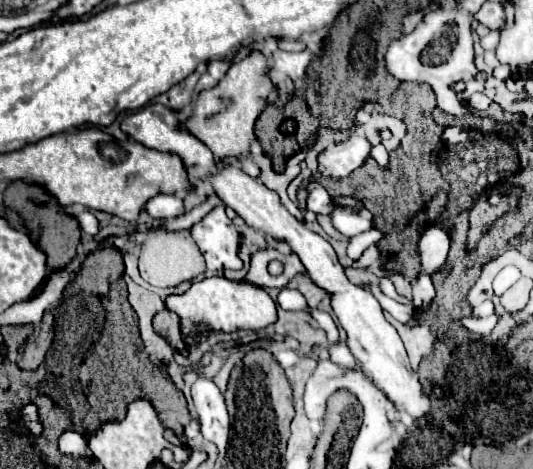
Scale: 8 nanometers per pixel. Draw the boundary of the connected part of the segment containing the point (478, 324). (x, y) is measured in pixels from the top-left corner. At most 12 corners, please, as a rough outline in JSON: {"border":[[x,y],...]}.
{"border":[[496,314],[484,319],[464,317],[468,331],[489,336],[498,321]]}

